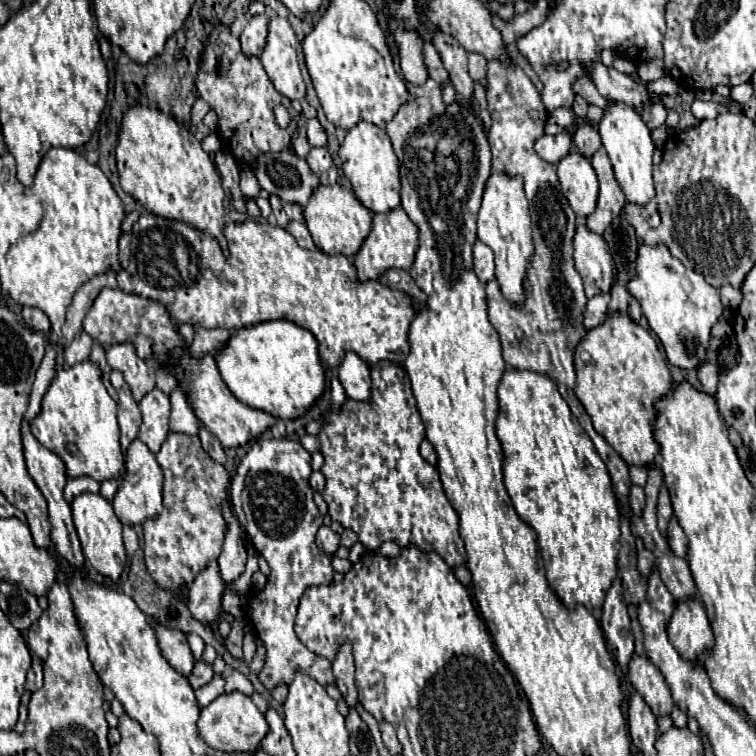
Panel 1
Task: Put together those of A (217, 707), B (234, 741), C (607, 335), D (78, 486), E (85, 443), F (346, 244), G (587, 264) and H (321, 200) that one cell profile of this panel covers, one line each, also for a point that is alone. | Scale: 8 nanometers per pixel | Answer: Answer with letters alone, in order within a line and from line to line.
A B
C
D
E
F H
G

